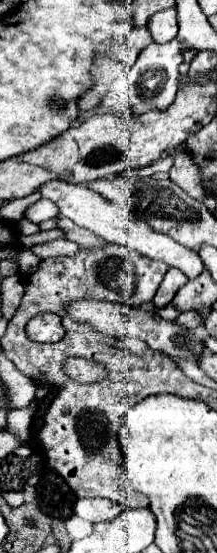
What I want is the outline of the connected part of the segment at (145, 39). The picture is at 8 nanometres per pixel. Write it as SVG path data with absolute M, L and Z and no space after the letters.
M135 26L131 29L131 33L127 35L127 39L125 39L125 51L123 51L119 57L117 57L117 51L115 51L115 53L113 53L113 59L121 61L125 67L131 67L131 65L135 63L139 51L141 51L143 47L147 47L151 41L153 41L153 39L151 39L151 35L149 35L146 26Z

